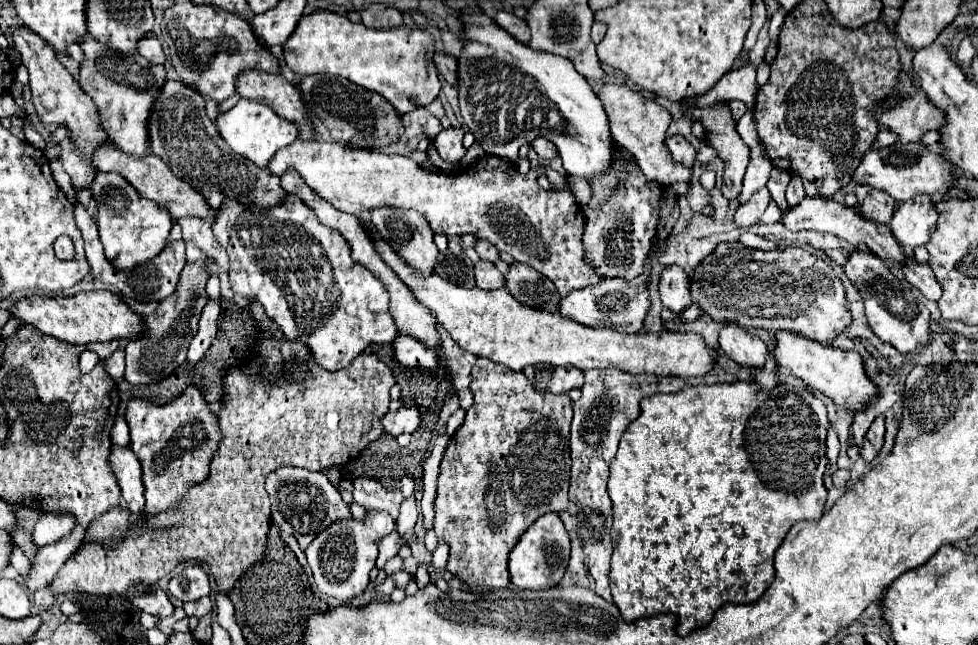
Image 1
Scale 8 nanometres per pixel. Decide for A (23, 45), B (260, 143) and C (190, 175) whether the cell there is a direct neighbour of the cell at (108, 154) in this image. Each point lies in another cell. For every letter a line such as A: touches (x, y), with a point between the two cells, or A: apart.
A: touches (96, 147)
B: apart
C: touches (183, 180)

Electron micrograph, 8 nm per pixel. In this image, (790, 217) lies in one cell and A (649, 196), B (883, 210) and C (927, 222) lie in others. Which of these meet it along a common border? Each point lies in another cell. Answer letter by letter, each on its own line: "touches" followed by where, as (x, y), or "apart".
A: apart
B: touches (870, 219)
C: touches (894, 235)

